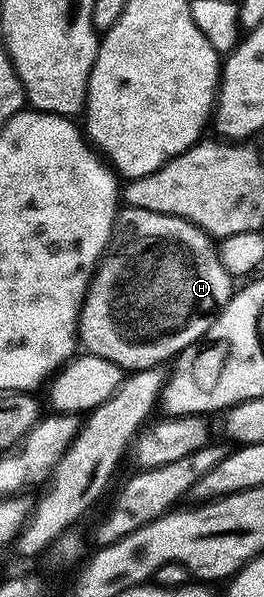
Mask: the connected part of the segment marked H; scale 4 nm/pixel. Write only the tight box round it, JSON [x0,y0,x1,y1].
[79,206,234,373]

